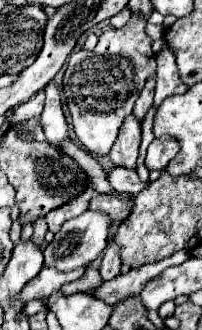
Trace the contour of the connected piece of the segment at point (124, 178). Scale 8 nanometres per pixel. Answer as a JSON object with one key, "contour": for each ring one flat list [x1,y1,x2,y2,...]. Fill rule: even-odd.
{"contour":[[114,168,108,172,108,182,116,192,130,192,130,194,138,194,142,188,146,188,146,182,140,182,136,170,128,170,128,168]]}

